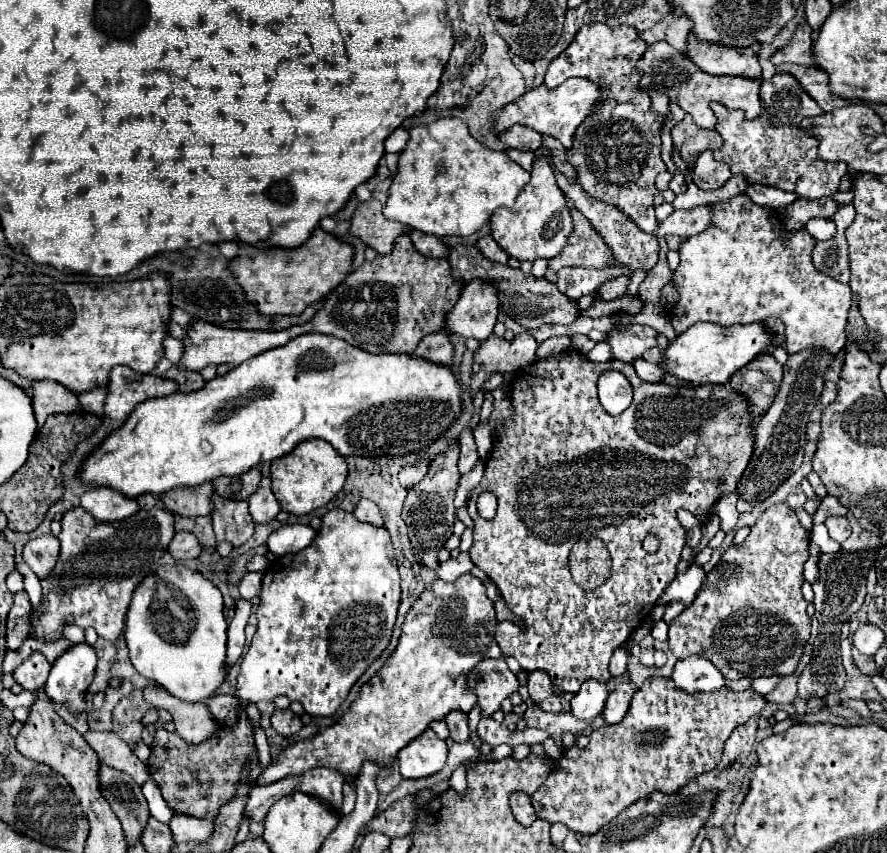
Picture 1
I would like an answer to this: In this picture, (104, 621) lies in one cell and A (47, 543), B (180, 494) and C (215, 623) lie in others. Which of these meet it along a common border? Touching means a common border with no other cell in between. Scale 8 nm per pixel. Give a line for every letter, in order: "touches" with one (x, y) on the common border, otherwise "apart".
A: touches (57, 561)
B: touches (166, 508)
C: touches (132, 596)

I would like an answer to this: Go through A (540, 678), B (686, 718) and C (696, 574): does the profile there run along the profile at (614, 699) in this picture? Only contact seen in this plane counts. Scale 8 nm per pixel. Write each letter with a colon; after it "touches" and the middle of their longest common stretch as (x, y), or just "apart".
A: apart
B: touches (626, 712)
C: apart

